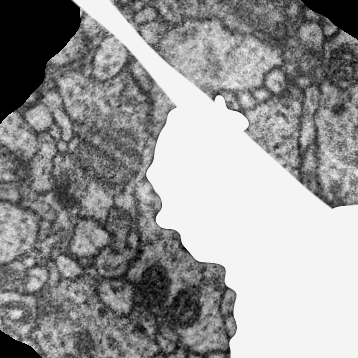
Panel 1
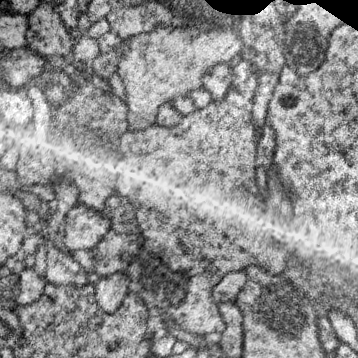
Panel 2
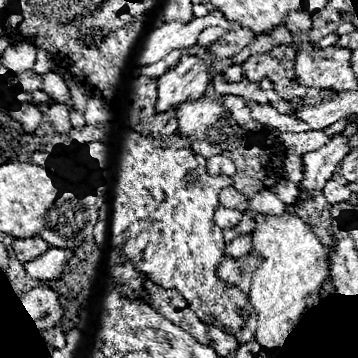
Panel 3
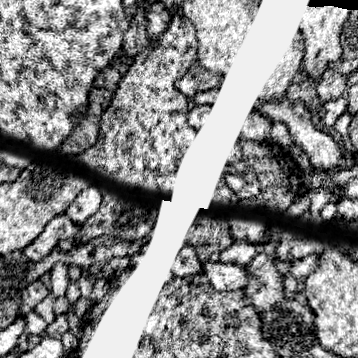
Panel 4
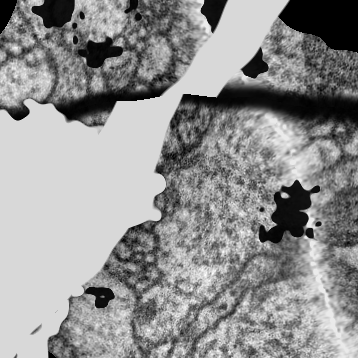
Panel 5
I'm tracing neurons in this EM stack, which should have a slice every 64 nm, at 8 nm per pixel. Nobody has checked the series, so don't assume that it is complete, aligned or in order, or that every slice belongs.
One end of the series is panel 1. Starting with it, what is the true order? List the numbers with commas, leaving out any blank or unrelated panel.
1, 2, 3, 4, 5

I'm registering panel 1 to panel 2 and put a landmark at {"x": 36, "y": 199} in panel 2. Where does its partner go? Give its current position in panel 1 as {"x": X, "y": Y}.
{"x": 46, "y": 210}

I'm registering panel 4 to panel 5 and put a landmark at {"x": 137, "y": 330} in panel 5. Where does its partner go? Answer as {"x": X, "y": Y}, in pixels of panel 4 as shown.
{"x": 191, "y": 28}

